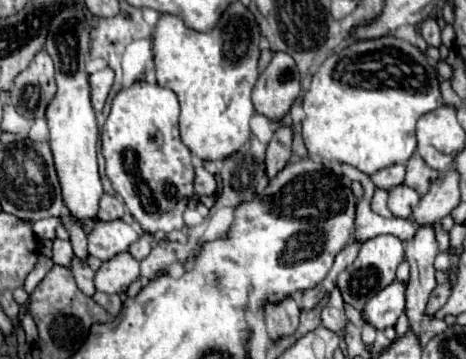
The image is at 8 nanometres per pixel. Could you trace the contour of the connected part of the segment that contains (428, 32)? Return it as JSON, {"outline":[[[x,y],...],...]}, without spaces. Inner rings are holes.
{"outline":[[[426,19],[422,25],[420,25],[420,35],[426,39],[426,43],[430,47],[440,47],[440,27],[434,19]]]}

